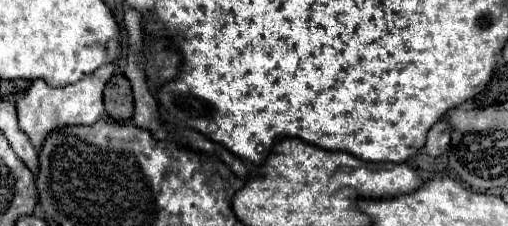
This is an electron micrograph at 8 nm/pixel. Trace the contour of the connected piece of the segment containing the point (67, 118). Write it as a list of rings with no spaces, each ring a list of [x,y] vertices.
[[[107,63],[99,67],[95,73],[89,75],[89,79],[81,79],[77,83],[65,85],[65,87],[51,87],[47,81],[33,81],[31,87],[23,93],[23,97],[17,99],[17,113],[19,113],[19,127],[29,135],[31,143],[35,147],[41,147],[43,139],[49,131],[63,127],[63,125],[91,125],[97,119],[101,119],[103,113],[103,89],[105,83],[115,73],[117,63]]]

